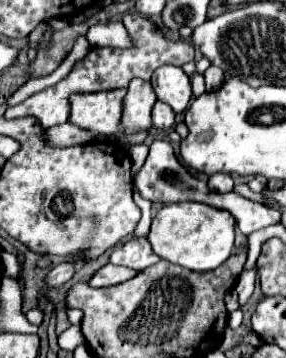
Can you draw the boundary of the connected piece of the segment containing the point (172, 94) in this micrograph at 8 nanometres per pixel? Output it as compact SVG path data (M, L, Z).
M161 66L155 70L153 78L153 88L155 94L161 102L169 104L173 108L173 112L183 112L189 106L191 100L191 80L189 76L183 72L183 68L177 66Z

